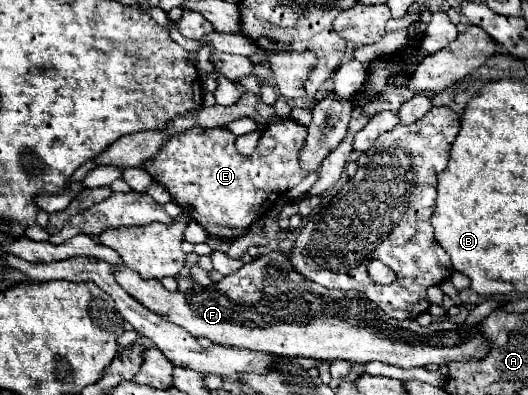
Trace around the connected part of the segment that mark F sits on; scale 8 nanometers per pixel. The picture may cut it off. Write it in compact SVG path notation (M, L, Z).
M274 250L266 256L258 256L256 260L244 264L240 270L224 276L220 282L204 288L194 284L192 290L186 292L168 292L158 280L142 280L138 272L132 272L128 266L112 266L114 280L140 304L148 310L156 312L164 320L178 324L188 330L194 338L206 336L214 344L236 346L248 350L264 350L274 352L278 356L306 356L316 360L348 360L356 364L366 364L372 360L380 360L386 364L394 364L400 368L428 366L428 364L448 364L452 360L482 360L486 352L490 352L490 342L480 334L478 326L456 324L456 322L438 322L430 326L420 326L416 320L394 320L386 316L376 304L368 302L356 290L328 290L320 284L314 284L300 276L286 254Z

